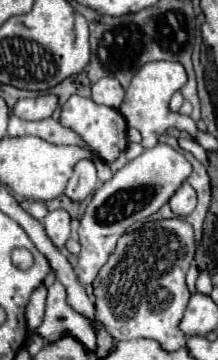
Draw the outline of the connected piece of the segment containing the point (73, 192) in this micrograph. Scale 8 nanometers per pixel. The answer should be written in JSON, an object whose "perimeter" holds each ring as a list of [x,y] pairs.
{"perimeter":[[[83,159],[75,165],[75,173],[67,183],[67,197],[81,201],[85,199],[93,189],[97,187],[97,169],[95,163],[89,159]]]}

